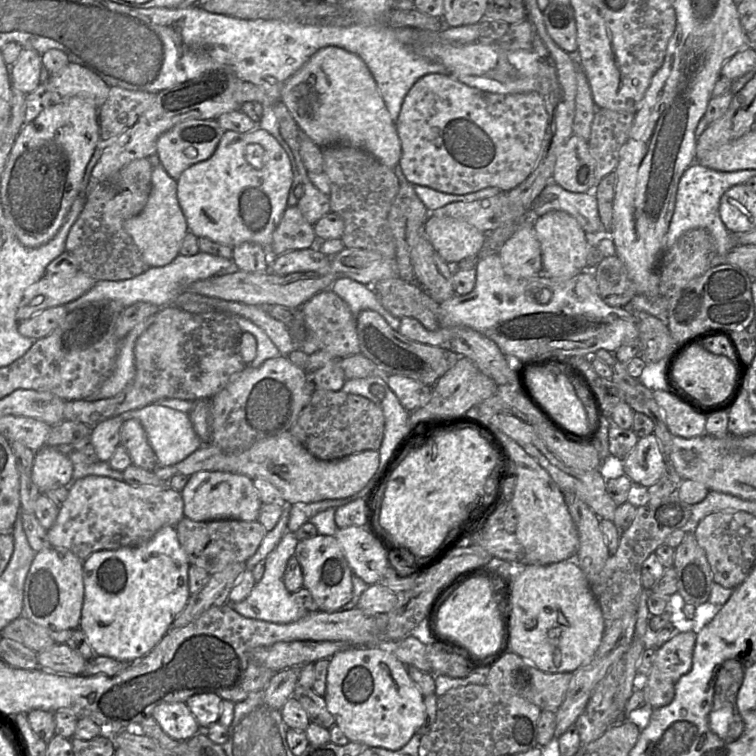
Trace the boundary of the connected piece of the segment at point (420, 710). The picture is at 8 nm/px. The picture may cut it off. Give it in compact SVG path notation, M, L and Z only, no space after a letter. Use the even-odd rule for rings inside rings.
M389 646L350 647L329 659L324 699L349 741L392 751L404 747L425 722L424 696Z

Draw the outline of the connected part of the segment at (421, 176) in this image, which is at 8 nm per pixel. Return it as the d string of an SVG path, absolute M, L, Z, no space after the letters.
M447 73L427 74L405 95L395 128L401 145L399 166L406 180L434 190L463 195L483 188L509 191L532 172L540 156L548 123L539 92L496 94L468 86Z

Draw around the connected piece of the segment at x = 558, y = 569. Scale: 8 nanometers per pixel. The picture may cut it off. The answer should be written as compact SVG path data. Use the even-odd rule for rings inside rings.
M575 559L548 565L517 566L514 574L508 574L504 582L511 614L510 647L513 653L545 673L573 673L591 660L601 643L605 622L589 580Z

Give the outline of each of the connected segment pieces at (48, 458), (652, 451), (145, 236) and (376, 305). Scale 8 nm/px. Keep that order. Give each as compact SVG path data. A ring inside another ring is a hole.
M48 445L35 452L32 480L40 493L61 486L69 486L72 479L73 464L67 455Z
M652 433L639 438L623 462L624 472L632 482L650 487L663 475L666 468L665 460L659 442Z
M161 164L153 167L151 191L144 209L124 223L125 231L131 236L149 267L165 266L179 255L183 237L188 232L185 217L177 200L176 188L176 180L167 174Z
M340 278L329 288L347 303L354 317L363 310L372 310L380 314L388 325L398 331L400 319L388 312L380 303L378 295L370 286L363 285L350 278Z

